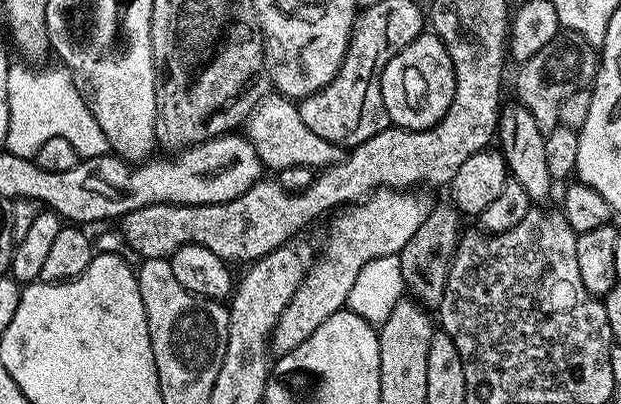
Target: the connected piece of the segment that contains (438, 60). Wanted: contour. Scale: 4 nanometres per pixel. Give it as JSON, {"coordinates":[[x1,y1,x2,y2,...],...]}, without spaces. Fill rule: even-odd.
{"coordinates":[[423,31,416,40,402,46,391,56,382,72,382,94,386,113,390,117,390,125,411,133,421,133,423,129,431,129,433,125,439,125,452,103,455,87,452,59,444,43,435,32]]}

